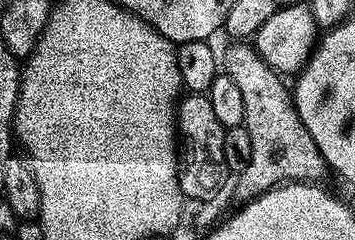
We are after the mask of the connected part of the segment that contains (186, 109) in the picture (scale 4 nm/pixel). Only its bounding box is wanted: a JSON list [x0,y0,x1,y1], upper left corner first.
[174,93,226,199]

